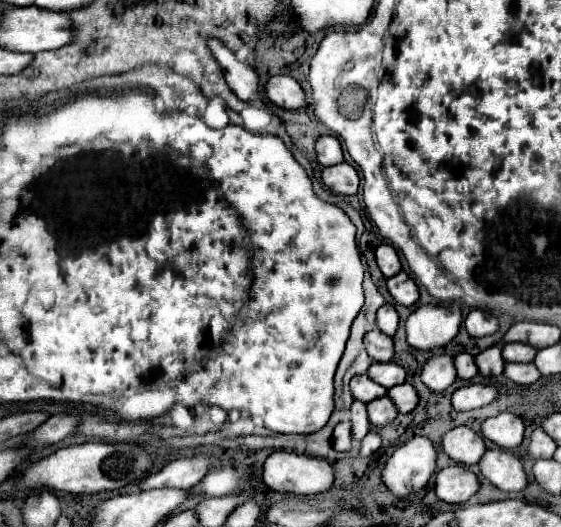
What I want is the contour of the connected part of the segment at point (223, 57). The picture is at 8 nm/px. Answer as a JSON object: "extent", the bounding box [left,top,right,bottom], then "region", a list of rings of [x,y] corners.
{"extent":[208,38,258,100],"region":[[[208,38],[208,48],[212,50],[220,68],[224,70],[224,78],[230,90],[240,100],[252,100],[258,92],[258,74],[254,72],[254,68],[250,64],[240,62],[236,54],[216,38]]]}

